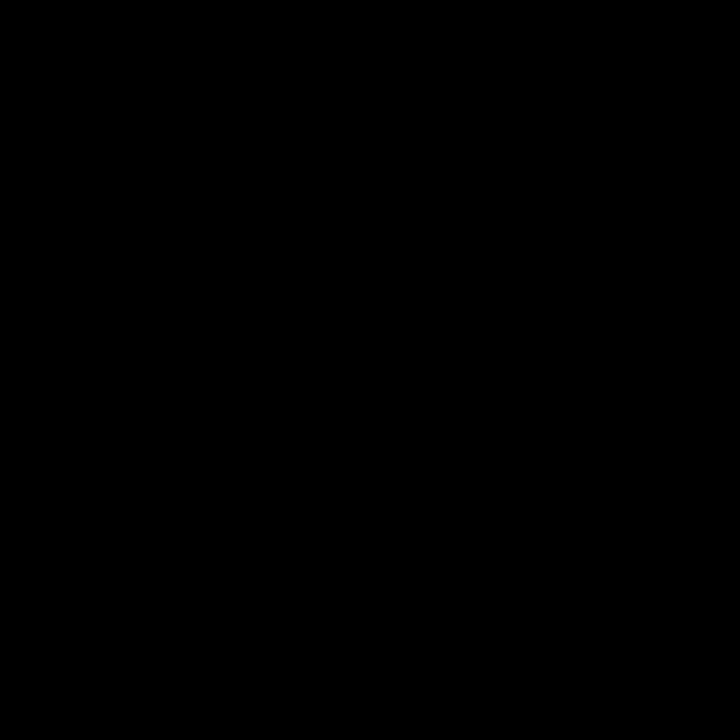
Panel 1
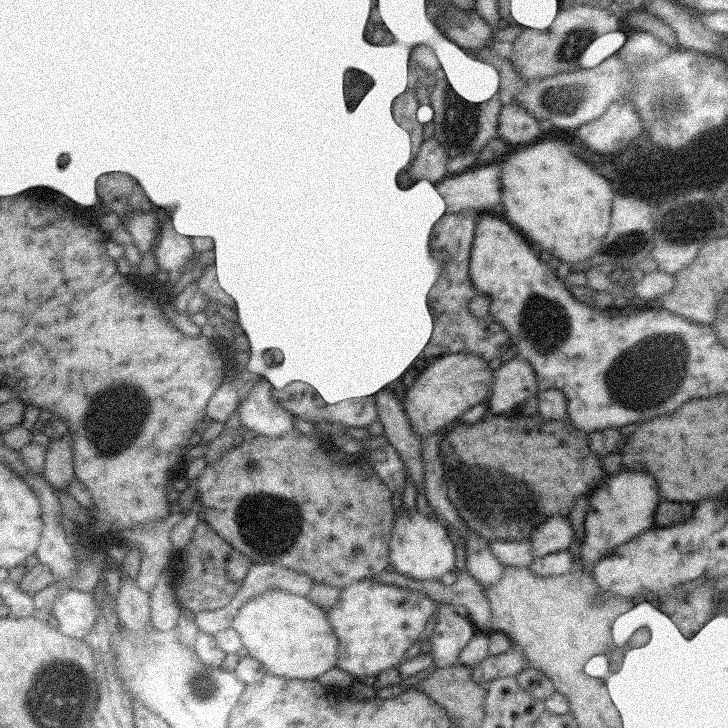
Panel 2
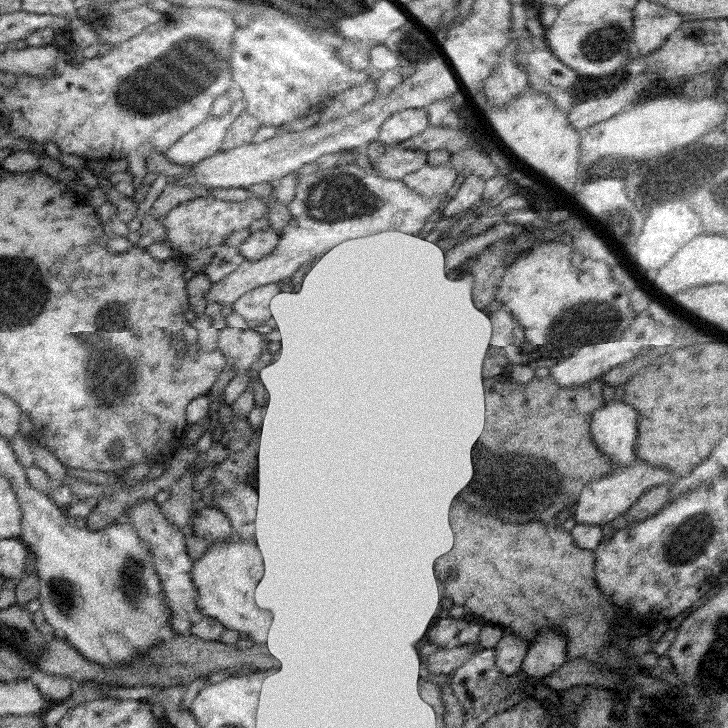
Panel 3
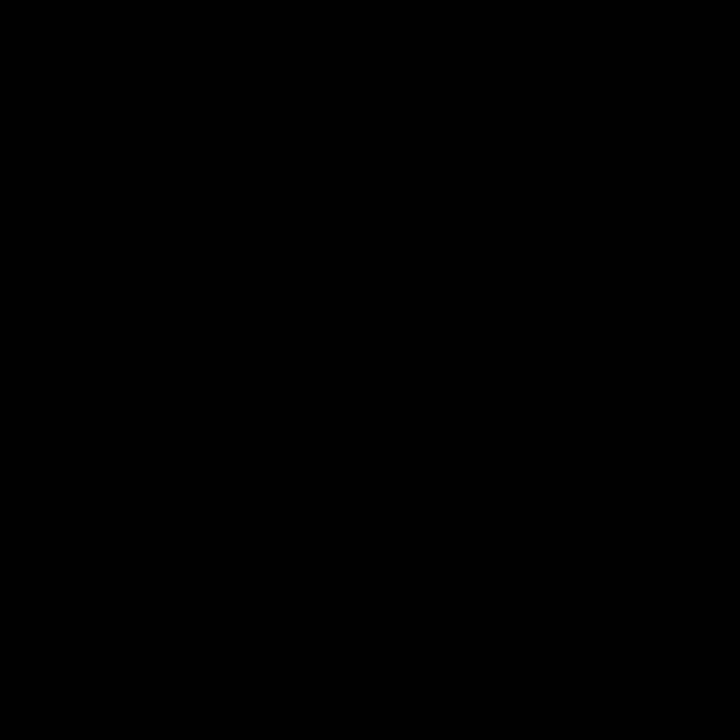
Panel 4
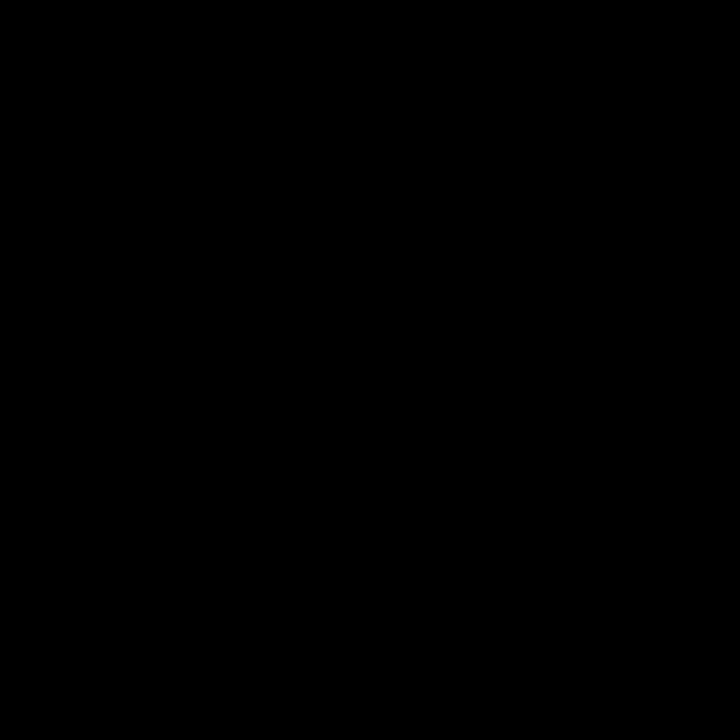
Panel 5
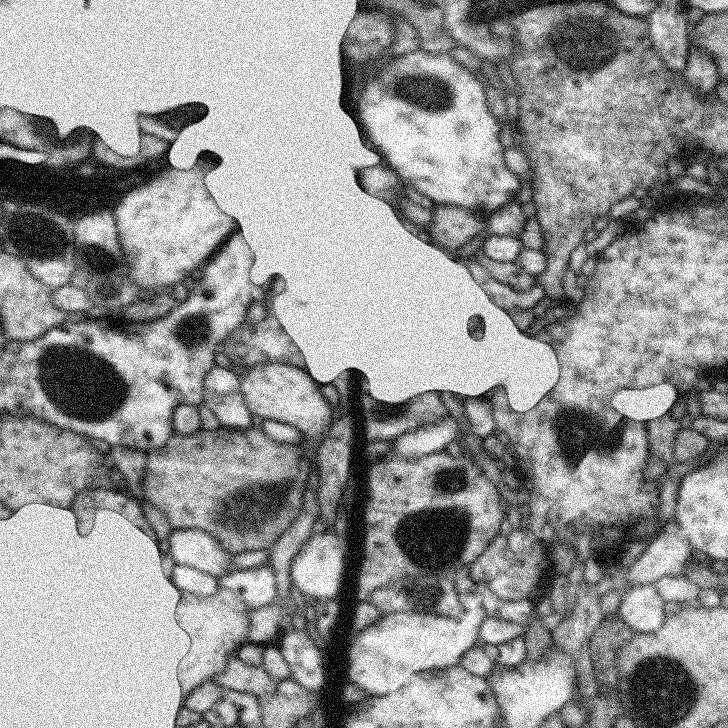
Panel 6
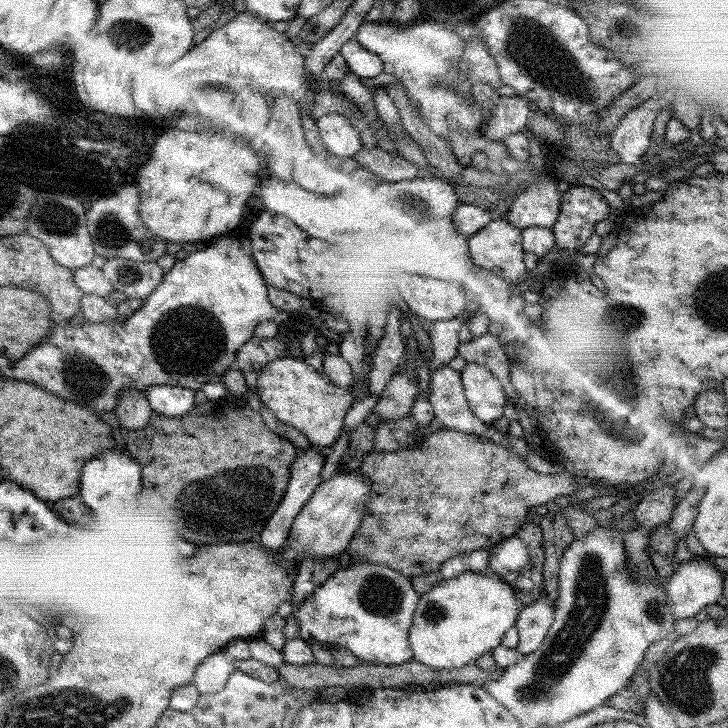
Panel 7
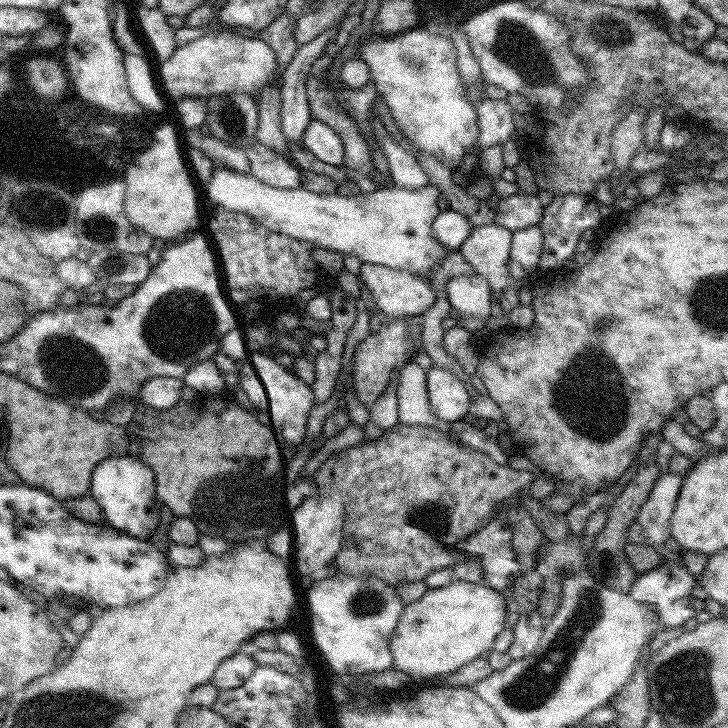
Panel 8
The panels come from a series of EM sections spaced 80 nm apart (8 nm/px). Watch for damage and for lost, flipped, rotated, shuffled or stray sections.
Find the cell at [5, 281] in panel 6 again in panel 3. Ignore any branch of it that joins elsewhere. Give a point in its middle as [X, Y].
[706, 259]

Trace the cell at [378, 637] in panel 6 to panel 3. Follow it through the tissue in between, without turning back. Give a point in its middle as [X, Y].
[247, 586]

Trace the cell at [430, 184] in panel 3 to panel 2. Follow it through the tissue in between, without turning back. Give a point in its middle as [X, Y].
[428, 168]

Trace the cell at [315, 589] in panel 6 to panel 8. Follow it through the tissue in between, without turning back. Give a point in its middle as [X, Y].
[311, 537]

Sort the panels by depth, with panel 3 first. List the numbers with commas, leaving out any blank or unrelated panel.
3, 7, 8, 2, 6

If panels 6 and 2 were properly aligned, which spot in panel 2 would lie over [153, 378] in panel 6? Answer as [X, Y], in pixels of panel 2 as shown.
[580, 367]

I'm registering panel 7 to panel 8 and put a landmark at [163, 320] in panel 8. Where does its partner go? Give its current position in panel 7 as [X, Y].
[174, 333]

